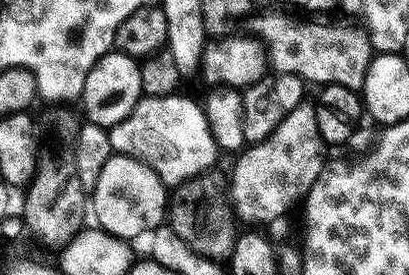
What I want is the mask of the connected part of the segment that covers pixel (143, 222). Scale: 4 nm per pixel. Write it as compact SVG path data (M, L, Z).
M114 153L107 159L104 167L100 170L100 177L92 188L92 217L95 217L97 228L111 233L115 237L123 239L135 239L143 233L149 234L151 231L163 224L168 217L168 200L166 201L168 186L142 161L134 157L126 157L123 153Z

